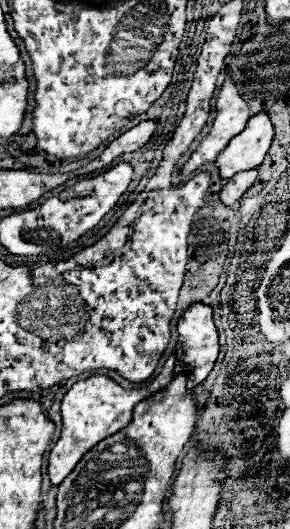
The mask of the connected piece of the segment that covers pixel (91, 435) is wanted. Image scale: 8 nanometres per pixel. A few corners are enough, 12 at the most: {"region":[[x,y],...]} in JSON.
{"region":[[175,358],[143,388],[95,374],[61,402],[63,430],[49,454],[59,486],[133,408],[173,380]]}

